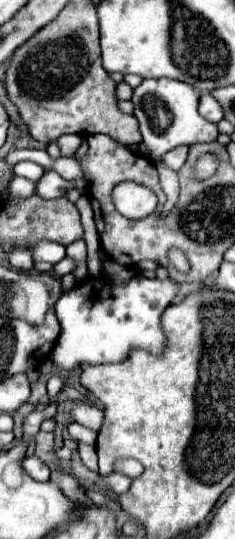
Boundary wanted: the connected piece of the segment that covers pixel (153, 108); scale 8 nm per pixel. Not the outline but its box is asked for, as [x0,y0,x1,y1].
[132,78,218,158]

